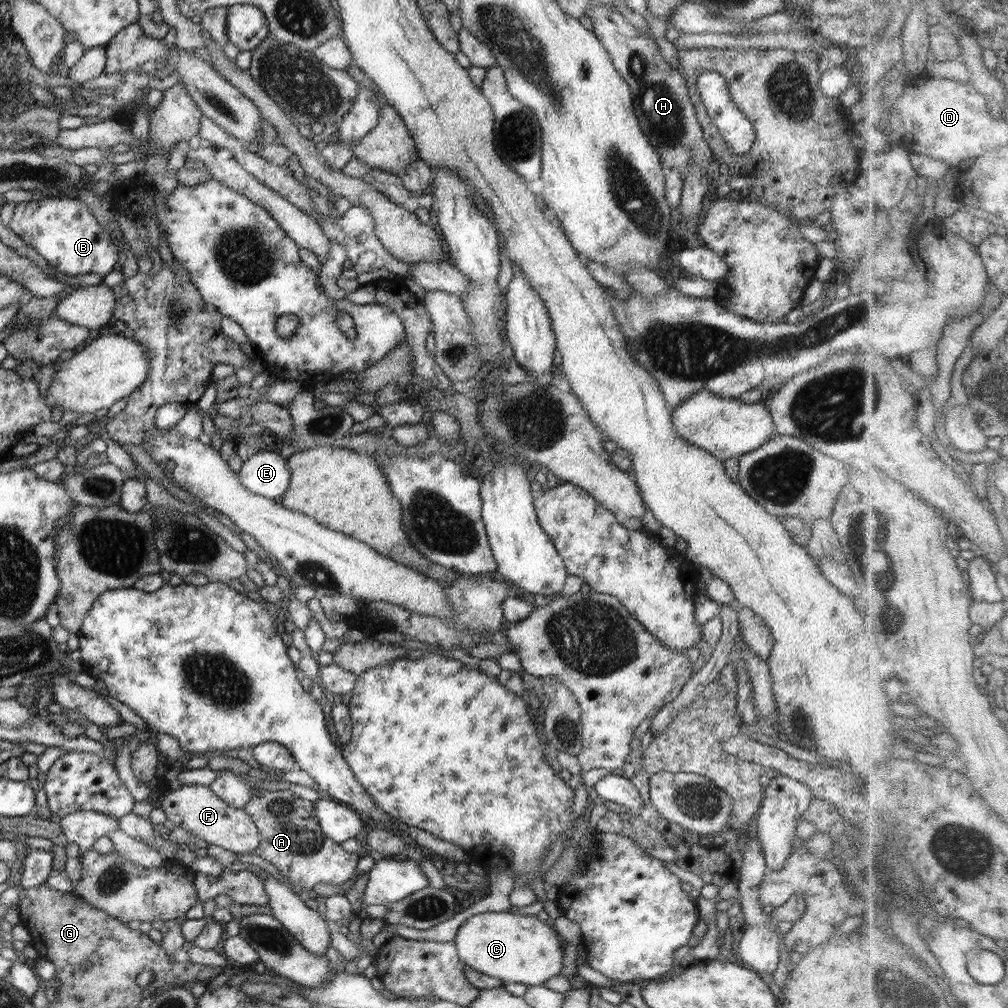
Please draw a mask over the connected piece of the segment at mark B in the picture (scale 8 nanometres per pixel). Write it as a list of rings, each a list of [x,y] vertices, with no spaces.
[[[75,195],[40,196],[32,202],[20,202],[15,207],[9,227],[62,274],[98,274],[104,278],[119,262],[118,246],[111,239],[111,234],[102,228],[86,204]]]

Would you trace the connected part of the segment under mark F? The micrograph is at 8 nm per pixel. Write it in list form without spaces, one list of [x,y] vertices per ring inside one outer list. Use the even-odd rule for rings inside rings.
[[[182,785],[162,798],[160,809],[175,826],[184,828],[198,839],[202,838],[209,845],[240,854],[248,854],[260,846],[261,836],[252,818],[243,809],[224,802],[208,785]]]

